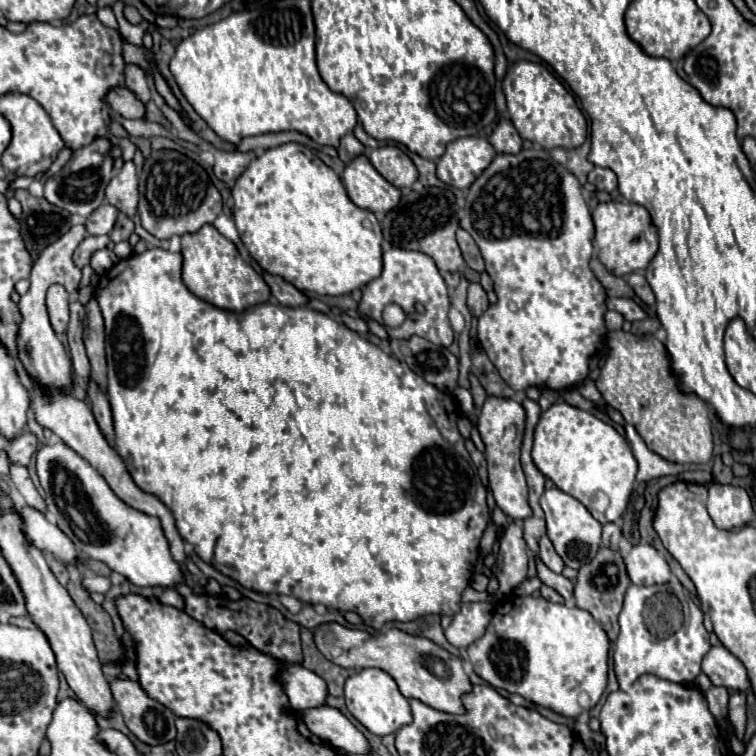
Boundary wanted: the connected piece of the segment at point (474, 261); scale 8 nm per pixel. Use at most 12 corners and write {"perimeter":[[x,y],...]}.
{"perimeter":[[458,230],[456,238],[464,262],[476,272],[484,270],[484,260],[472,236]]}

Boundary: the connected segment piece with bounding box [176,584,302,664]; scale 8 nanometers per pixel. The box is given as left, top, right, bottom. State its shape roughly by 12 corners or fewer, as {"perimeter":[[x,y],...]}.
{"perimeter":[[196,596],[184,612],[224,634],[234,630],[280,662],[302,664],[300,626],[248,598]]}

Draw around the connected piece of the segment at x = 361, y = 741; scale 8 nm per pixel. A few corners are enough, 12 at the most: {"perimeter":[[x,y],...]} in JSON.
{"perimeter":[[336,708],[298,710],[312,734],[348,754],[368,754],[364,734]]}

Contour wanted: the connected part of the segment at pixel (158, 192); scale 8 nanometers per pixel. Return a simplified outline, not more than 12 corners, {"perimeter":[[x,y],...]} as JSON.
{"perimeter":[[152,150],[138,214],[156,238],[196,232],[222,212],[206,170]]}

